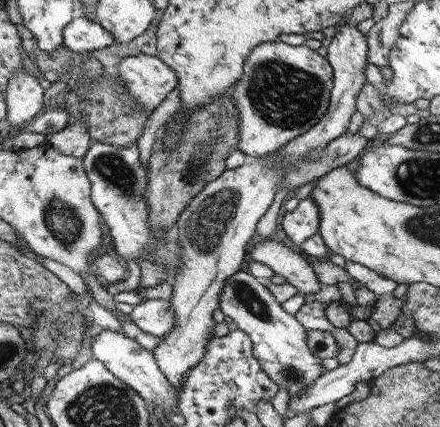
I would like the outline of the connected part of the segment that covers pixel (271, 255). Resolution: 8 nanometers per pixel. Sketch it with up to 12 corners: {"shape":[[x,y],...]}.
{"shape":[[277,239],[247,260],[266,264],[303,295],[320,290],[310,263]]}

